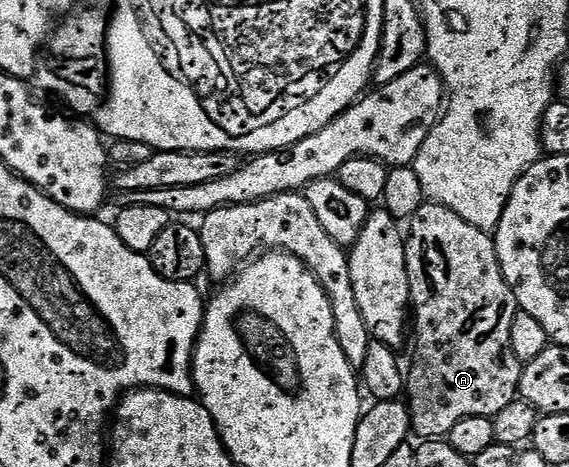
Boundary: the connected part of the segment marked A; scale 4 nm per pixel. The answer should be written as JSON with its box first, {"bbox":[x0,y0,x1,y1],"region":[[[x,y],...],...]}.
{"bbox":[406,202,524,441],"region":[[[423,202],[416,214],[409,221],[408,243],[406,245],[406,269],[408,270],[408,282],[410,283],[410,302],[412,305],[412,344],[414,340],[414,365],[408,368],[408,407],[410,410],[410,426],[413,435],[420,436],[423,441],[436,440],[449,437],[450,431],[458,422],[464,419],[486,416],[493,418],[504,410],[519,395],[518,383],[522,377],[524,367],[523,361],[516,358],[516,354],[510,349],[510,339],[512,338],[512,322],[519,314],[519,306],[504,274],[500,270],[498,255],[494,249],[494,241],[491,233],[482,232],[476,226],[464,222],[460,214],[448,210],[442,204]]]}

